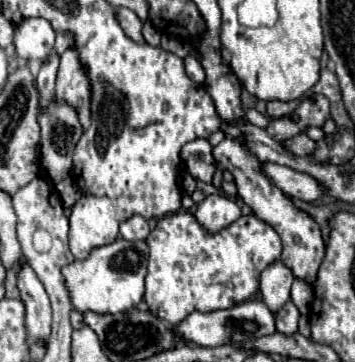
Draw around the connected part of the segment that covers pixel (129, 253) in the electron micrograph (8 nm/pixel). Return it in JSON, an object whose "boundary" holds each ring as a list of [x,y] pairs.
{"boundary":[[[117,240],[113,244],[95,248],[87,260],[75,260],[65,266],[61,272],[65,276],[65,286],[71,298],[73,310],[85,314],[117,314],[135,308],[145,292],[145,274],[147,274],[147,244],[137,242],[129,244],[127,240]]]}

